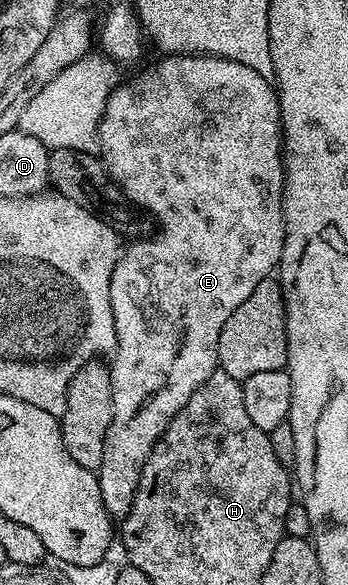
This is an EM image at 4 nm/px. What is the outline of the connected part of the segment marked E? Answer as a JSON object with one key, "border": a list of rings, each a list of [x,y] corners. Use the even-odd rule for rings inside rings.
{"border":[[[166,54],[161,58],[165,59],[159,60],[150,71],[143,72],[138,79],[133,79],[122,87],[117,85],[112,88],[97,130],[97,136],[101,142],[99,155],[109,173],[109,178],[120,187],[122,196],[134,208],[140,209],[146,216],[153,215],[154,221],[161,226],[161,232],[158,235],[153,235],[150,239],[138,238],[130,247],[128,244],[122,250],[121,257],[111,273],[111,309],[115,317],[115,337],[117,338],[117,347],[112,353],[109,367],[113,416],[109,432],[105,434],[103,461],[96,472],[96,477],[99,481],[103,505],[107,509],[109,518],[114,521],[124,521],[127,513],[131,513],[131,501],[135,501],[137,482],[151,449],[159,441],[159,437],[163,437],[175,413],[179,413],[179,409],[183,409],[183,405],[191,401],[191,393],[195,393],[195,389],[199,389],[199,385],[203,385],[203,381],[207,381],[207,377],[211,377],[214,371],[218,370],[219,333],[223,333],[223,325],[227,325],[227,317],[231,317],[231,313],[235,313],[235,309],[239,309],[239,305],[243,305],[243,301],[251,297],[259,281],[270,278],[278,270],[285,240],[285,214],[281,208],[281,198],[285,188],[285,160],[281,110],[274,84],[269,79],[259,77],[255,69],[247,69],[247,65],[239,65],[239,61],[231,61],[218,55]]]}

